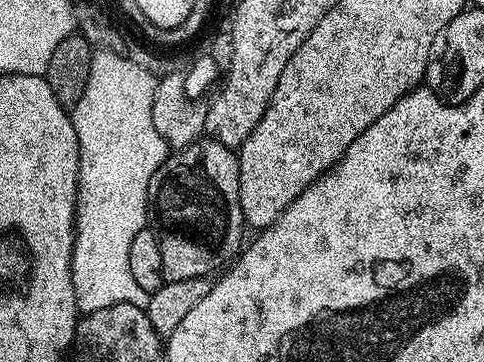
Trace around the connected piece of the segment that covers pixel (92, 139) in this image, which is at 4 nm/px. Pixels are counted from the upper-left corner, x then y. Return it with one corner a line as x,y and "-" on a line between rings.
98,49
91,60
91,72
87,76
87,88
83,88
83,96
71,110
75,136
79,140
77,213
75,215
75,229
73,232
71,272
73,273
73,287
75,288
75,296
77,297
77,309
85,314
95,312
99,308
111,308
111,304
135,304
142,308
149,305
150,295
147,292
143,292
143,288
139,288
139,284
135,284
135,279
131,277
131,264
127,264
127,255
131,253
131,240
135,240
135,236
140,230
146,229
147,226
147,222
145,222
145,210
147,214
147,211
150,209
149,181
151,180
151,176
155,176
155,172
164,164
166,158
171,153
171,148
159,136
159,132
155,132
155,120
151,120
151,104
155,100
155,88
157,87
158,79
156,77
153,78
152,72
147,67
140,66
131,57
124,54
116,54
107,49

